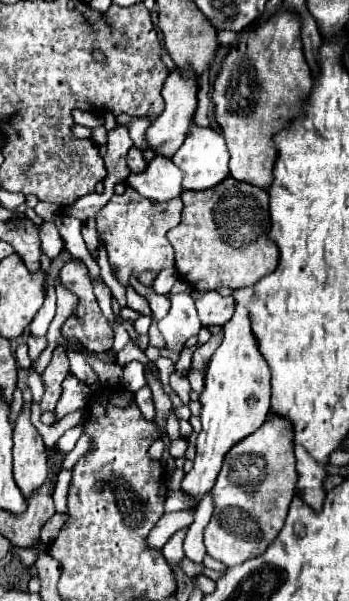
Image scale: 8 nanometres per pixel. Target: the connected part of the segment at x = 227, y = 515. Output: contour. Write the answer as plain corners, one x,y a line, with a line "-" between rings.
273,417
225,455
221,473
211,489
213,515
203,531
207,553
227,567
261,555
285,523
289,503
295,495
295,481
293,427
289,427
287,419

